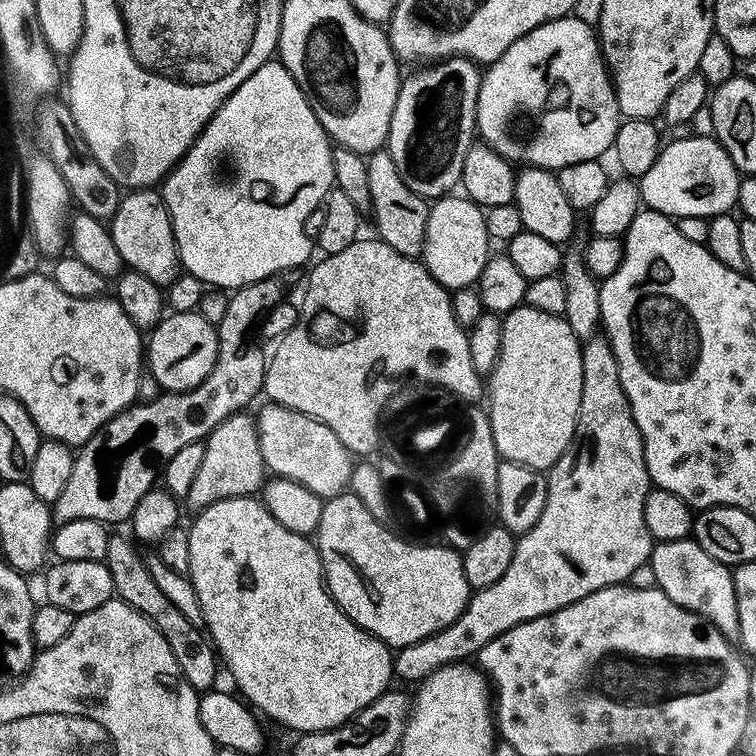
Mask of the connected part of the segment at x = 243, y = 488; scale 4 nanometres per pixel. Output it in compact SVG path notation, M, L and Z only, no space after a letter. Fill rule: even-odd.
M246 412L236 413L226 419L225 422L220 423L210 435L205 437L202 463L184 500L192 508L191 511L197 512L208 508L214 502L224 501L226 498L255 495L263 487L265 480L266 469L261 447L258 446L255 419Z

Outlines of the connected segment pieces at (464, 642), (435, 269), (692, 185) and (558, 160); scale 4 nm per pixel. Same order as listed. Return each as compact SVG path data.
M596 334L591 340L583 341L582 344L582 402L578 410L578 422L576 423L576 433L572 439L572 445L562 454L562 458L558 458L558 462L547 473L548 478L548 497L546 498L546 506L542 510L542 518L538 518L538 522L528 532L523 533L516 541L516 549L514 550L514 558L510 562L510 566L506 570L506 574L502 574L502 578L498 582L494 582L485 588L477 588L469 595L468 605L462 610L462 614L454 622L450 622L450 626L446 626L442 630L438 630L434 634L430 634L430 638L422 638L422 642L414 642L410 646L399 649L394 656L394 672L397 677L400 676L404 680L413 680L419 682L426 679L430 674L434 674L434 670L438 670L447 664L457 662L468 662L479 653L481 648L486 647L491 640L496 640L503 632L509 632L514 626L518 626L527 620L534 618L542 618L551 612L562 610L566 606L570 606L574 602L578 602L582 598L586 598L586 594L594 594L603 588L609 588L615 584L624 584L640 567L649 563L653 539L651 534L646 530L646 514L644 507L646 506L646 498L650 491L650 481L648 479L648 471L646 470L646 458L644 457L644 443L640 437L638 426L632 417L630 410L630 402L626 398L626 394L620 385L618 378L618 362L612 353L612 347L608 344L607 339L603 335Z
M449 194L437 199L431 205L422 263L427 266L428 273L443 288L449 290L471 288L479 281L485 262L490 255L490 249L488 249L490 241L484 214L485 209L460 194Z
M688 134L685 140L676 140L673 144L665 143L661 147L658 158L644 176L639 177L640 199L645 209L661 212L664 216L722 216L731 213L736 208L738 186L742 174L730 162L730 154L718 141L710 136Z
M569 14L557 20L548 20L542 26L530 30L530 34L518 38L518 42L511 44L506 50L506 54L502 54L502 58L498 58L494 63L487 65L480 82L478 110L476 111L476 130L479 139L487 144L488 147L494 149L502 159L516 166L559 170L570 166L574 162L600 160L603 157L603 152L607 153L611 149L621 123L622 117L620 107L616 101L616 89L612 86L608 65L604 63L604 54L600 51L597 33L589 21L579 20L575 14Z

